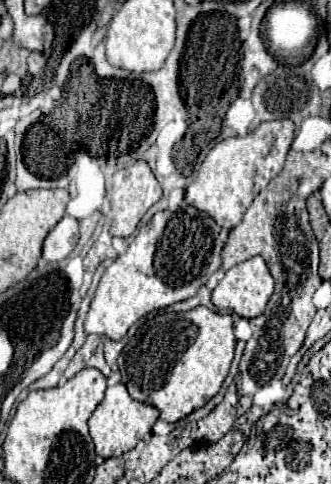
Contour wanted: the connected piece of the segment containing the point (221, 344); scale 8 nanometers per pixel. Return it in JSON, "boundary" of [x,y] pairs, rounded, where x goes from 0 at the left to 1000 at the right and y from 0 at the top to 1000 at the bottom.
{"boundary":[[[595,632],[565,645],[492,640],[438,657],[360,731],[353,752],[396,822],[468,839],[486,851],[480,864],[535,872],[668,806],[704,727],[710,694],[698,649]]]}

